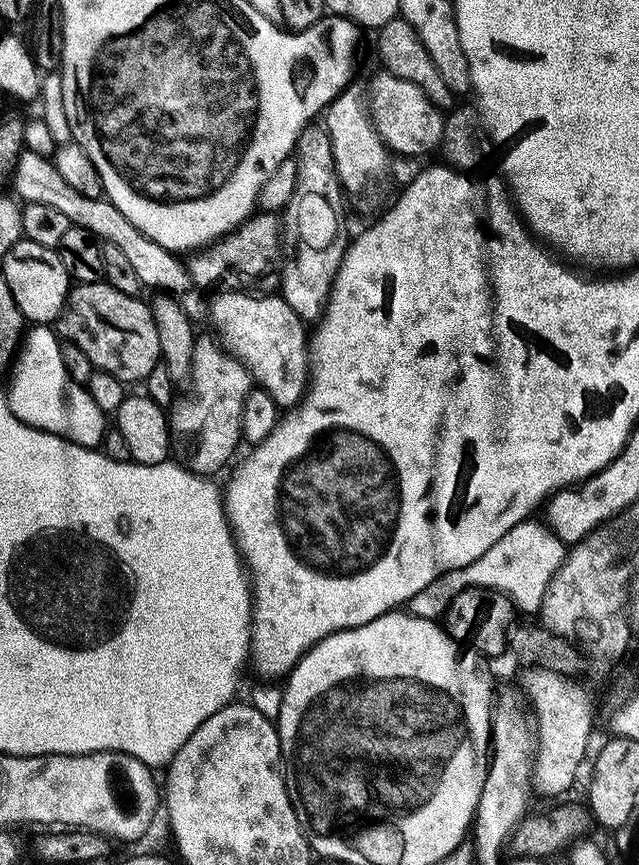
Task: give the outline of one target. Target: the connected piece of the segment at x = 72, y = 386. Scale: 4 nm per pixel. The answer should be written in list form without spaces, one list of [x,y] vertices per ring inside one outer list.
[[[36,326],[25,335],[10,372],[12,389],[6,393],[8,405],[26,426],[51,436],[61,436],[83,448],[99,449],[110,431],[109,417],[98,410],[87,387],[75,384],[70,378],[62,358],[61,337],[52,331],[48,326]]]

